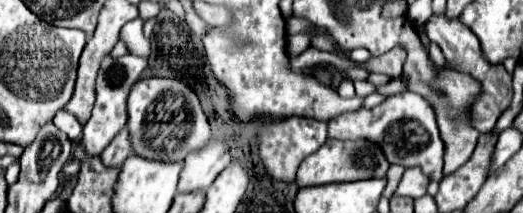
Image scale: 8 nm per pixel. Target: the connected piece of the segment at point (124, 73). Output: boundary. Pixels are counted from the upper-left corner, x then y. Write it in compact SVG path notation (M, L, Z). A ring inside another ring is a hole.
M131 53L117 59L105 55L101 59L95 79L95 105L89 121L83 127L83 143L91 155L101 153L109 145L109 141L127 125L127 93L131 91L133 83L141 77L145 67L147 67L147 59Z

